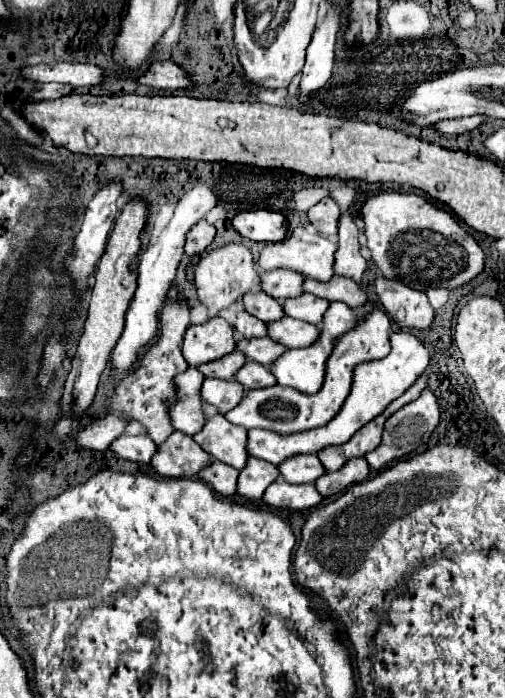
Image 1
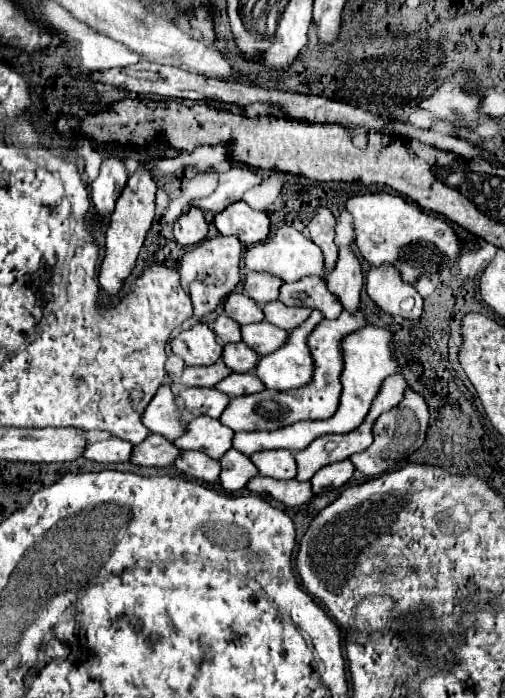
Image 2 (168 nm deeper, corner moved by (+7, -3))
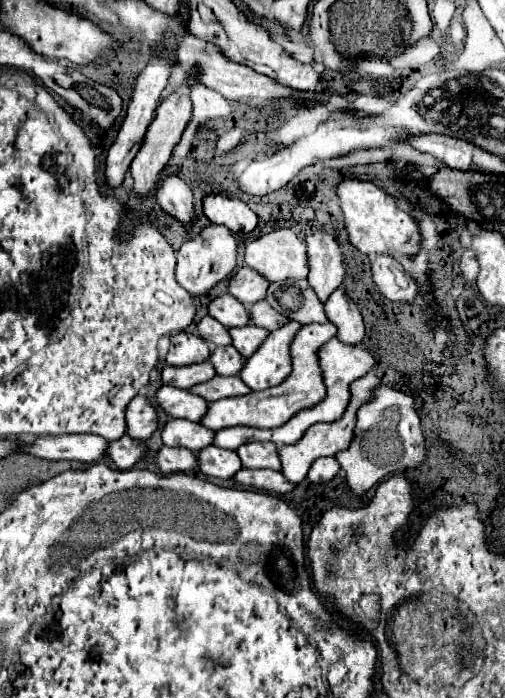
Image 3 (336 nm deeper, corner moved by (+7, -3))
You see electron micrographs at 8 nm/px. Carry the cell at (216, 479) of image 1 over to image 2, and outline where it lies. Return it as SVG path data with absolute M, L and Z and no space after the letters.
M182 451L176 461L174 461L176 469L184 471L186 475L194 477L194 479L202 479L206 483L214 483L220 475L220 463L208 455L204 455L202 451Z

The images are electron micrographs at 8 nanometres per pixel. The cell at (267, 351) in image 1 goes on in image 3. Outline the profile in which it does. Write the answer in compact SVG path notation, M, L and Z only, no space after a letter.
M216 347L210 355L210 363L214 365L218 375L240 375L240 367L244 365L244 357L236 347Z

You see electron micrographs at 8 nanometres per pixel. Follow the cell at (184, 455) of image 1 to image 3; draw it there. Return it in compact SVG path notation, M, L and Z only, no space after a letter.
M124 435L118 441L112 441L110 449L108 449L108 459L118 469L132 469L146 455L148 455L146 443L144 441L136 441L130 435Z

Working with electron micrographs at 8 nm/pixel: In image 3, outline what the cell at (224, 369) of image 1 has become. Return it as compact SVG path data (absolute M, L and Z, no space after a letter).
M208 361L198 363L198 365L184 365L184 367L166 365L162 369L162 383L180 387L180 389L190 389L194 385L200 385L200 383L212 379L214 375L216 375L216 369Z

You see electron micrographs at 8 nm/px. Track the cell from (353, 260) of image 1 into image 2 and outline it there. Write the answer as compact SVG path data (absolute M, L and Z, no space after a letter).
M340 249L336 267L326 275L328 291L340 301L348 313L356 313L360 305L360 289L364 285L362 269L352 249Z

